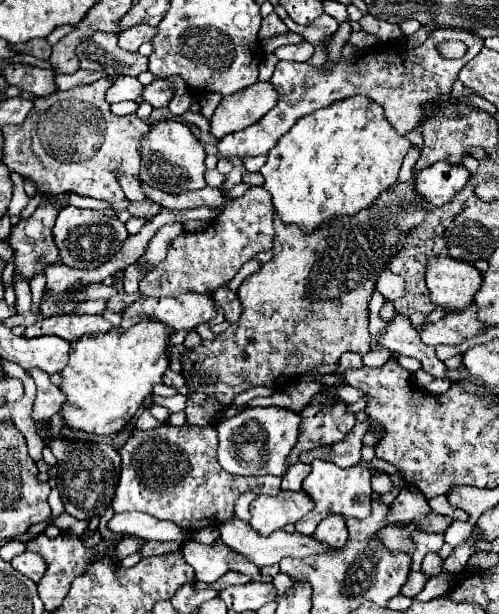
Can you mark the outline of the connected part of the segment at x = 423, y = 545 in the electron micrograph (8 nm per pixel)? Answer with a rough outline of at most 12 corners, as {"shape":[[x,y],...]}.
{"shape":[[415,533],[411,571],[419,571],[427,553],[445,545],[443,533]]}

